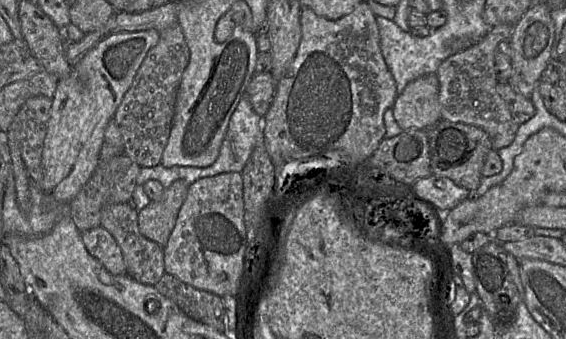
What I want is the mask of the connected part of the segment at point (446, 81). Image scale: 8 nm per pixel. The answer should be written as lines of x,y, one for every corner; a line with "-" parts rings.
500,24
490,28
478,43
446,58
436,72
439,80
441,119
483,129
488,134
494,150
509,146
520,126
497,91
498,79
495,70
495,50
501,41
510,38
513,27
510,24

